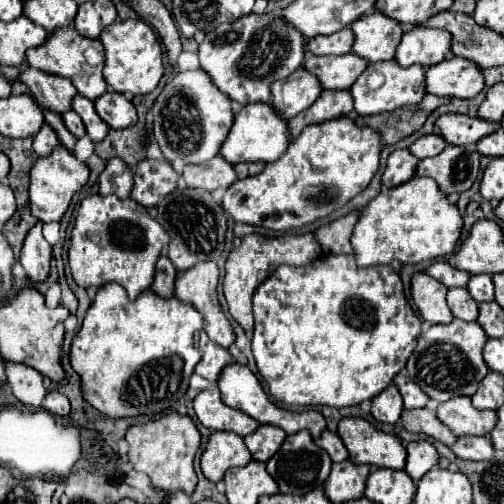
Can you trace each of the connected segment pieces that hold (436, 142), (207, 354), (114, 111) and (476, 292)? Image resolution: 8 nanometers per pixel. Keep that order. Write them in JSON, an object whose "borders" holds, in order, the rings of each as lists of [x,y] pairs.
{"borders":[[[[437,133],[433,135],[425,135],[425,137],[419,137],[411,147],[409,151],[417,157],[417,159],[425,159],[425,157],[435,157],[443,151],[445,147],[445,141],[441,137],[437,137]]],[[[207,343],[205,349],[203,349],[203,355],[201,355],[201,361],[197,363],[195,367],[195,373],[209,379],[211,383],[217,381],[217,377],[221,375],[223,367],[229,365],[233,361],[231,353],[225,349],[225,347],[219,347],[217,343]]],[[[107,91],[95,101],[95,111],[111,129],[123,129],[137,121],[133,103],[125,95],[111,91]]],[[[473,275],[467,283],[467,291],[477,303],[493,299],[493,281],[489,275]]]]}

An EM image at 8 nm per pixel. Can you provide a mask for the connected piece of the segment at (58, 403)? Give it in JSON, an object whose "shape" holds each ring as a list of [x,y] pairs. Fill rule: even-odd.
{"shape":[[[59,391],[47,393],[47,397],[43,399],[43,409],[53,413],[53,415],[61,415],[61,417],[67,417],[69,411],[71,411],[69,399],[63,393],[59,393]]]}

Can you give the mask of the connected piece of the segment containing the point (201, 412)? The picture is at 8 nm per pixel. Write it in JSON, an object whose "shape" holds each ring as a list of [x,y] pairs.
{"shape":[[[217,385],[201,391],[193,399],[193,409],[197,411],[197,419],[211,431],[233,431],[245,437],[259,427],[259,423],[243,411],[227,407],[219,397]]]}

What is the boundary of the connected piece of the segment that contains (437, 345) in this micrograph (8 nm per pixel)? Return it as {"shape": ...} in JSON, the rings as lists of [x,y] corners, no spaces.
{"shape":[[[453,319],[449,325],[431,325],[419,335],[417,347],[407,361],[407,375],[415,381],[425,395],[443,403],[459,395],[471,397],[479,385],[479,381],[489,373],[481,349],[487,341],[487,335],[479,325]]]}

